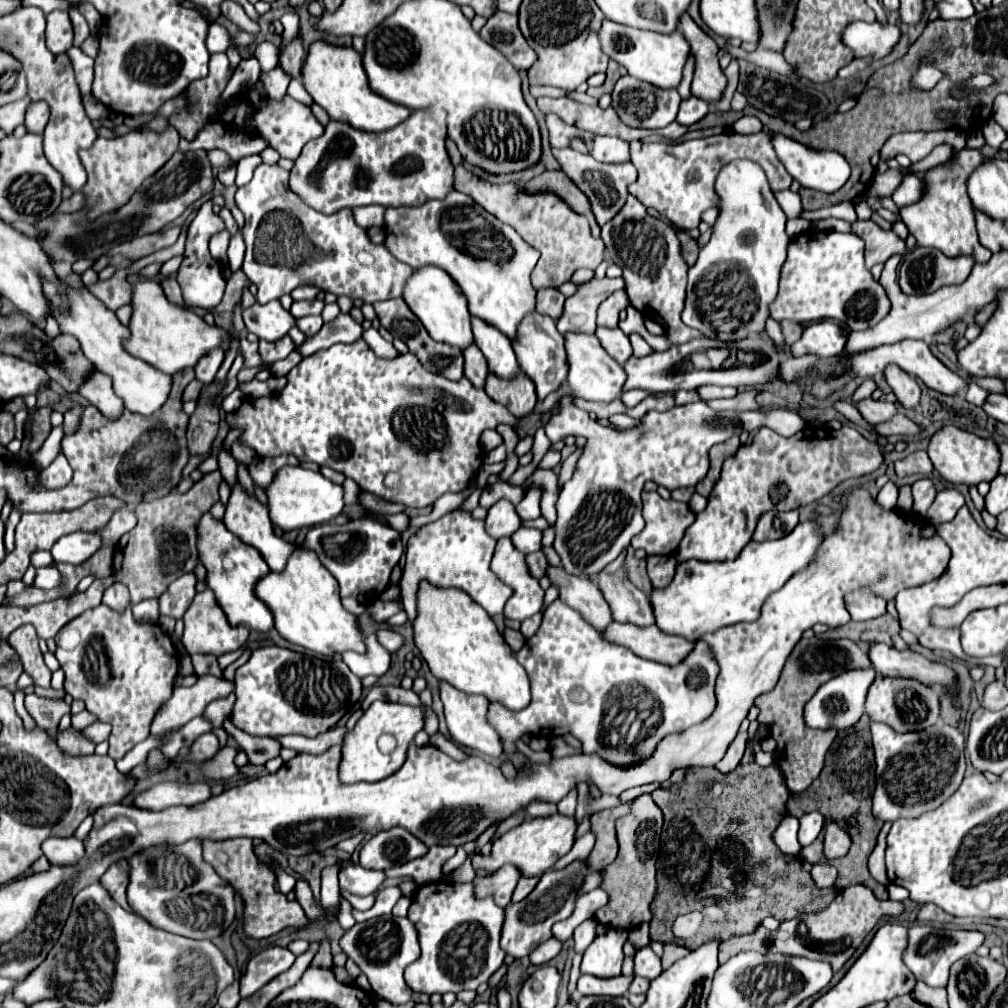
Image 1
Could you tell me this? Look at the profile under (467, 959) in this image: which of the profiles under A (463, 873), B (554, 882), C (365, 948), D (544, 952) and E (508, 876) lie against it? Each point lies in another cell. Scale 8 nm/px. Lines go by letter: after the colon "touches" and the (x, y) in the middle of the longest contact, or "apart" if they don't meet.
A: touches (460, 881)
B: touches (501, 934)
C: touches (414, 960)
D: apart
E: touches (485, 895)

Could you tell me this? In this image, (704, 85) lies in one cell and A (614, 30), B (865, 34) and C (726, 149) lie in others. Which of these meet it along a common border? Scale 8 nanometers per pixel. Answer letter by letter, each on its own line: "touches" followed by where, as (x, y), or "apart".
A: touches (686, 39)
B: apart
C: apart

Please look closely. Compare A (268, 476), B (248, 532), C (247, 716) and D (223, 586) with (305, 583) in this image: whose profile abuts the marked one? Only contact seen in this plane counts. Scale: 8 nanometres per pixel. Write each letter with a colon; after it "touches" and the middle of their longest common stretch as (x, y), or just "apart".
A: apart
B: touches (286, 564)
C: touches (321, 654)
D: touches (263, 600)

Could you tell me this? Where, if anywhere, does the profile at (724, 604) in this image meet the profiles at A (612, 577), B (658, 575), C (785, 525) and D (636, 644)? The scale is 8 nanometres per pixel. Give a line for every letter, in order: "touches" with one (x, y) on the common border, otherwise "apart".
A: touches (653, 609)
B: touches (671, 581)
C: touches (776, 538)
D: touches (674, 634)

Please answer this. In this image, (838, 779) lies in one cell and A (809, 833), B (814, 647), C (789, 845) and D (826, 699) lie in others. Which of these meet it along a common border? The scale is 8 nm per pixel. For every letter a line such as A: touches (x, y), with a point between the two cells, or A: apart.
A: touches (815, 810)
B: touches (823, 767)
C: touches (792, 815)
D: touches (851, 726)

